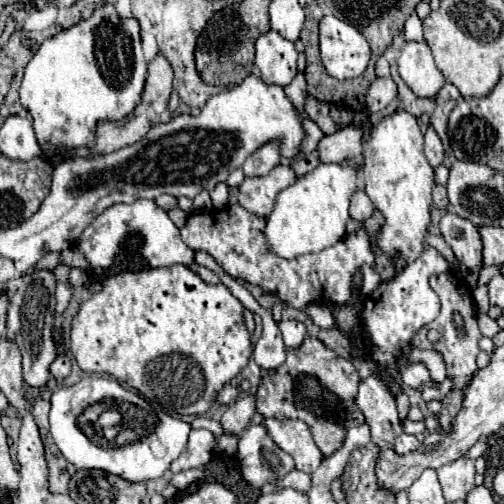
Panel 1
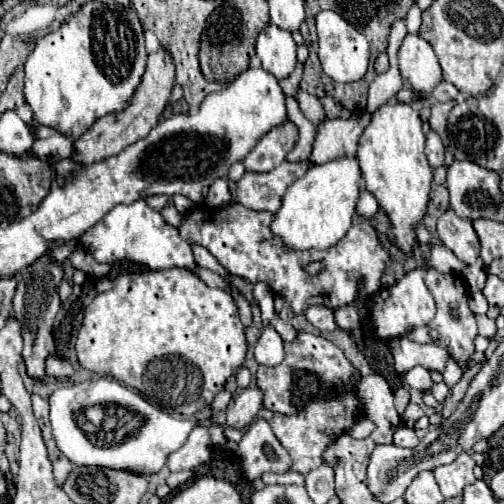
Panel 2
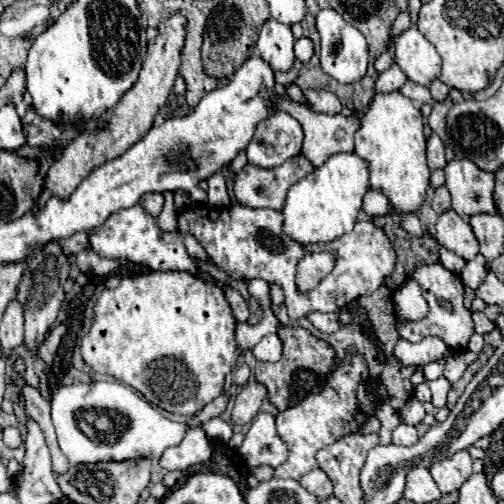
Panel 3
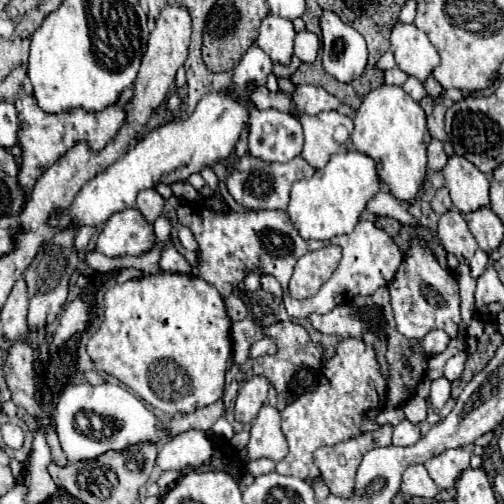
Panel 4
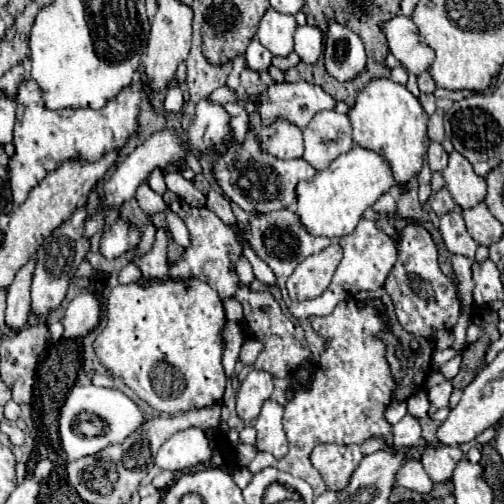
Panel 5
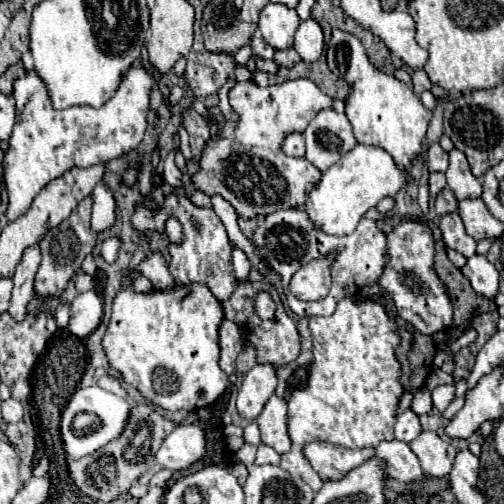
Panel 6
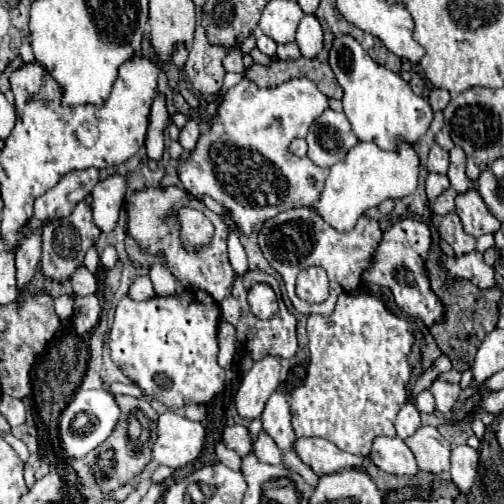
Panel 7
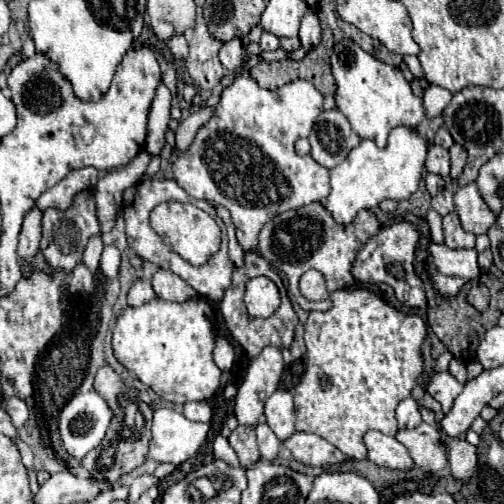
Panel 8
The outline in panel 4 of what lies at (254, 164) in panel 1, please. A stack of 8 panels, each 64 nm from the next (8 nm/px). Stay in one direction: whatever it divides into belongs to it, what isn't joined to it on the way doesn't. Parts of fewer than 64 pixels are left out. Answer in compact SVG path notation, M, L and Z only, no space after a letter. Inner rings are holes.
M248 96L240 102L250 112L250 154L268 162L288 162L302 152L302 124L286 112L258 110Z

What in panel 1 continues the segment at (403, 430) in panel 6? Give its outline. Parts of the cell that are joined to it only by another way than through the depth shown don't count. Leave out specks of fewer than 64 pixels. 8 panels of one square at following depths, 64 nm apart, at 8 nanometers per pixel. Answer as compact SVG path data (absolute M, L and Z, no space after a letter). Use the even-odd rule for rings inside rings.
M402 432L402 434L396 438L396 442L394 442L394 450L396 450L396 452L412 452L412 450L416 450L418 446L420 446L418 438L412 436L412 434L406 434L406 432Z

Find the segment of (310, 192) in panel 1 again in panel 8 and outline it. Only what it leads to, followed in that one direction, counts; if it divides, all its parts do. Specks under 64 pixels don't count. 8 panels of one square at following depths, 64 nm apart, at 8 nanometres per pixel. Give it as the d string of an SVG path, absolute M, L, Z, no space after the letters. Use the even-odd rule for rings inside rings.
M396 126L390 130L388 144L380 148L374 140L362 140L348 158L332 170L330 186L332 192L326 198L326 208L338 224L350 224L358 210L376 208L382 200L410 198L420 184L424 162L428 154L428 142L420 128Z

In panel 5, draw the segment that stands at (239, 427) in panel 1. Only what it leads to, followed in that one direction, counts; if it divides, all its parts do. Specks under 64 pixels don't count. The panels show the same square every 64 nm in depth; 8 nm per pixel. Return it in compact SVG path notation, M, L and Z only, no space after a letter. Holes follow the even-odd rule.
M250 370L250 374L242 380L238 388L238 400L236 400L236 412L242 420L254 420L262 404L270 398L274 390L274 378L272 374L264 370Z

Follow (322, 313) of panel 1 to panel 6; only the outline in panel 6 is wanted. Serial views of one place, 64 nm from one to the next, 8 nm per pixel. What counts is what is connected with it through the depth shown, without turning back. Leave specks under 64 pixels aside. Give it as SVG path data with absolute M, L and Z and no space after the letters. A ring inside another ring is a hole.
M342 298L336 306L336 312L328 318L310 316L310 334L314 342L314 362L310 366L306 388L294 390L288 400L288 432L292 438L290 452L282 454L280 468L290 472L292 476L300 476L314 492L322 488L322 480L308 464L302 454L302 446L312 440L326 440L350 450L374 448L380 440L394 440L394 422L400 398L404 388L400 384L402 366L396 358L396 348L400 346L398 326L386 314L384 306L374 300L358 300L358 298Z

